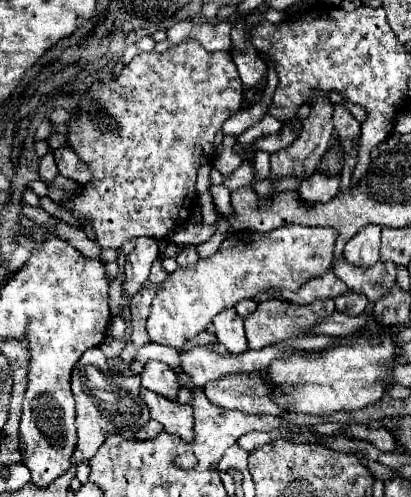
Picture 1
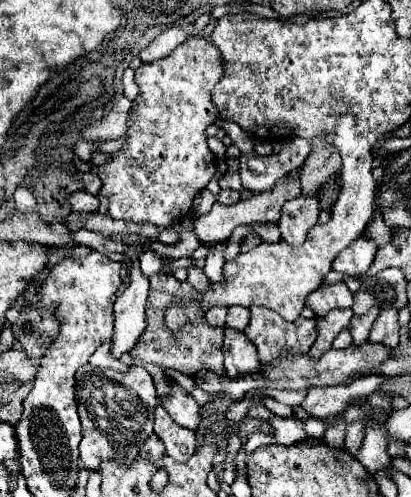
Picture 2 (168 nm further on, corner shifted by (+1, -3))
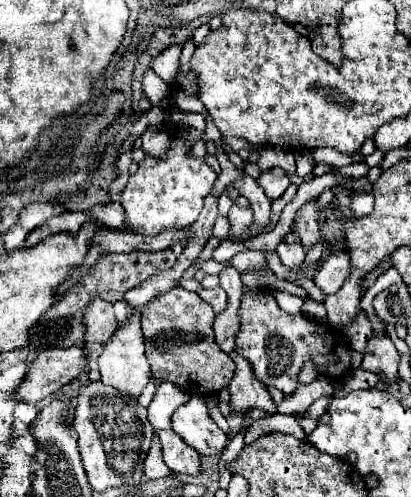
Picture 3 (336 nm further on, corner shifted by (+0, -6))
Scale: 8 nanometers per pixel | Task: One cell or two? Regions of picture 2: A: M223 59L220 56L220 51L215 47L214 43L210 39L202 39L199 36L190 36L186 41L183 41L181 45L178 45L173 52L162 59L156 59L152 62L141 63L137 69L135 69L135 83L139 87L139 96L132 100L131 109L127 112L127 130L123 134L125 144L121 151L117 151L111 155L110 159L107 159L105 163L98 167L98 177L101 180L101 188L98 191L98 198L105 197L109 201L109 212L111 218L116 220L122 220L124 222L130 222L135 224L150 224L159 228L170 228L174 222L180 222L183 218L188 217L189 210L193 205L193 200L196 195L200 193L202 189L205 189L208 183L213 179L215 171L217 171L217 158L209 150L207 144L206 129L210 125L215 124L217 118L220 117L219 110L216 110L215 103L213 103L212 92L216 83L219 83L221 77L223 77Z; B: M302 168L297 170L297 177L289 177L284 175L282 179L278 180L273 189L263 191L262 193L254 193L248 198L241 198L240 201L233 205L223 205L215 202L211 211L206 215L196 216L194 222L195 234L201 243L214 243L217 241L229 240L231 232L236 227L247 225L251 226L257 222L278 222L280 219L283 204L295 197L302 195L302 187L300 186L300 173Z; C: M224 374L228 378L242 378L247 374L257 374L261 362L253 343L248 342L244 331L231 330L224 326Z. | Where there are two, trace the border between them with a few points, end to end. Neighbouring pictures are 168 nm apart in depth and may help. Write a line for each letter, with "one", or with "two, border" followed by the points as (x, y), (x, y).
A: one
B: one
C: one

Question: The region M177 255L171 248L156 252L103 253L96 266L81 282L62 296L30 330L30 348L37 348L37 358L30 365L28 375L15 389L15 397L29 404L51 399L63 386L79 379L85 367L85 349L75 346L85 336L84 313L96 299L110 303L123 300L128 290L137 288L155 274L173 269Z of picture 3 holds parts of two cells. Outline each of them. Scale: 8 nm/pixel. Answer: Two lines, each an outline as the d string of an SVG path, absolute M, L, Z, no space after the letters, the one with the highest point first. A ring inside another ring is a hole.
M171 248L156 252L103 253L96 266L81 282L62 296L30 330L30 348L71 348L85 336L84 313L96 299L110 303L123 300L128 290L137 288L155 274L173 269L177 255Z
M81 346L39 349L28 375L15 389L15 397L29 404L51 399L63 386L79 379L85 357Z

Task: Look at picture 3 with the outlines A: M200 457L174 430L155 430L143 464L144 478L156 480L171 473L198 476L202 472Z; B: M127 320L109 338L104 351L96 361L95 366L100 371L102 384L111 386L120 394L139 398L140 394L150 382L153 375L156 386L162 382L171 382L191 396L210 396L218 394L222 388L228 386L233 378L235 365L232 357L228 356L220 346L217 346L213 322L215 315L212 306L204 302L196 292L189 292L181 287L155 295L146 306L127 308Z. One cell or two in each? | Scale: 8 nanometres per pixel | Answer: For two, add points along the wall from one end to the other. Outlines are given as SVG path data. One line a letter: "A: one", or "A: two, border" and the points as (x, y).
A: two, border (156, 434), (163, 462), (171, 472)
B: two, border (140, 309), (139, 321), (143, 336), (144, 354), (150, 371), (153, 374)

